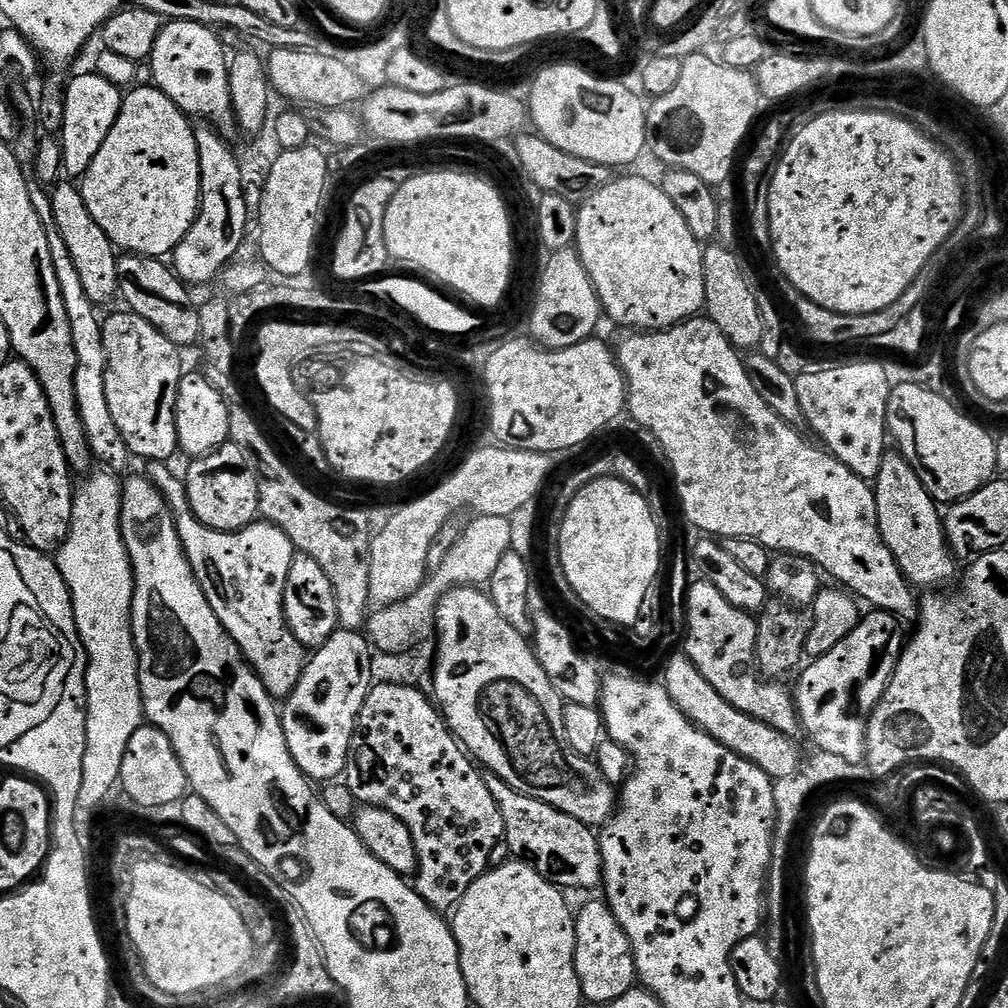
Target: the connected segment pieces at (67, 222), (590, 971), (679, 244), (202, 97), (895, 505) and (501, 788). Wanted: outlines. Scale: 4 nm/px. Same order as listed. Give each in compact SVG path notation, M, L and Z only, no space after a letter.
M72 182L62 183L57 183L50 192L58 234L66 242L66 250L70 252L74 267L78 270L83 289L92 303L101 306L112 295L116 296L119 289L118 252L113 248L110 238L106 238L106 232L98 226L98 222L94 222L90 210L86 210L86 202L79 187Z
M597 898L585 906L581 912L575 913L576 918L576 949L574 950L574 966L578 974L580 991L583 999L596 1006L606 1002L614 1002L614 998L622 998L637 983L636 963L626 938L626 930L614 918L603 899Z
M624 176L613 178L609 184L602 186L579 205L577 211L577 234L574 243L574 251L579 254L582 266L586 266L586 274L594 286L596 296L600 300L600 306L605 317L608 316L616 324L628 328L624 330L643 330L645 332L658 332L665 328L672 328L676 324L682 324L686 320L693 319L697 315L696 311L704 308L704 248L701 241L690 234L690 226L686 226L682 214L678 214L678 206L666 198L663 187L659 183L651 184L648 180L643 180L640 176Z
M173 20L165 23L158 34L158 42L154 42L150 63L155 87L162 89L166 98L182 109L185 116L200 119L228 134L234 128L228 76L230 56L225 41L216 36L219 35L213 29L198 22Z
M890 448L885 451L872 485L879 532L887 548L894 554L903 575L918 588L943 587L944 582L955 576L958 562L948 547L939 505L926 490L917 472L897 449Z
M486 770L481 776L486 790L493 794L499 813L502 814L504 842L506 846L508 844L513 857L531 865L547 881L562 890L590 890L601 885L603 868L599 837L589 825L562 814L548 803L516 792L493 772Z

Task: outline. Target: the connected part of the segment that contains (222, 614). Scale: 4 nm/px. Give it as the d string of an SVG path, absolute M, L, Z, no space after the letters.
M164 462L149 463L146 475L172 511L178 538L182 542L196 580L202 586L202 594L206 594L206 602L210 602L214 614L218 614L218 622L222 622L232 641L240 648L244 659L252 665L257 678L264 683L267 692L273 698L287 698L298 686L306 663L306 649L298 642L298 638L294 638L294 634L288 629L288 619L284 617L284 591L292 560L298 554L297 548L276 524L253 522L245 528L239 528L237 532L219 532L207 528L192 513L188 496L184 492L183 479L179 475L176 477L168 467Z

